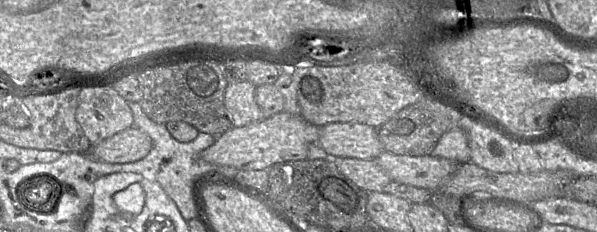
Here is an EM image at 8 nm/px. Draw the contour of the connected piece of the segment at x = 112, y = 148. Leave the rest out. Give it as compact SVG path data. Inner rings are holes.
M132 126L97 145L91 145L88 154L96 160L111 164L131 163L146 157L152 146L151 137Z

